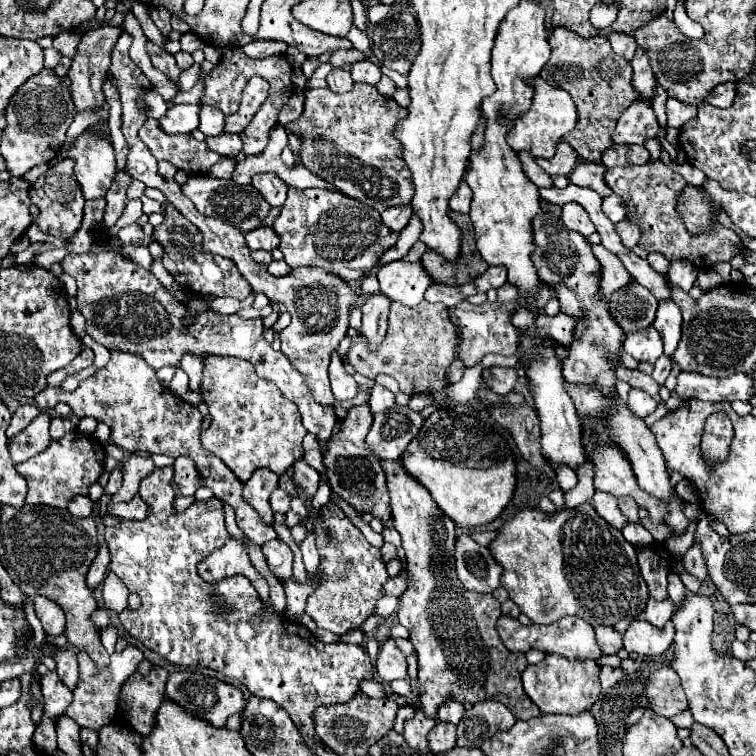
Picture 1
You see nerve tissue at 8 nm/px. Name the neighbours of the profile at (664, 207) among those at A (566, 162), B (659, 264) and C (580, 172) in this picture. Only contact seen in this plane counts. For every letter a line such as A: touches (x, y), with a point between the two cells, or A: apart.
A: apart
B: touches (661, 254)
C: touches (607, 183)

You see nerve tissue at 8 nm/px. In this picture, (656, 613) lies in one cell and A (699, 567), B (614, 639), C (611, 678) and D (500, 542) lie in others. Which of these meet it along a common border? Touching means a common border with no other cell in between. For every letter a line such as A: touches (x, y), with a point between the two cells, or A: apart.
A: apart
B: apart
C: apart
D: touches (644, 607)

